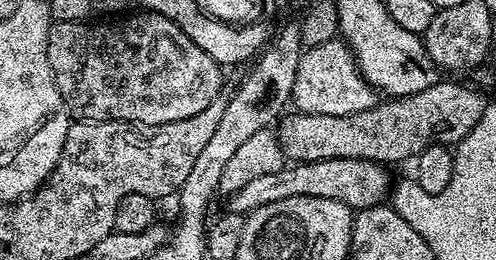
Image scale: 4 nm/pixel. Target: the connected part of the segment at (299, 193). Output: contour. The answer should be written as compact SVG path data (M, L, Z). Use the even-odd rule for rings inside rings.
M365 159L293 162L274 173L262 173L262 177L254 177L254 181L242 185L242 189L227 196L226 207L229 211L247 217L262 205L274 205L274 201L286 201L286 197L330 197L330 201L342 201L342 205L358 212L381 206L389 198L388 171L387 166Z

